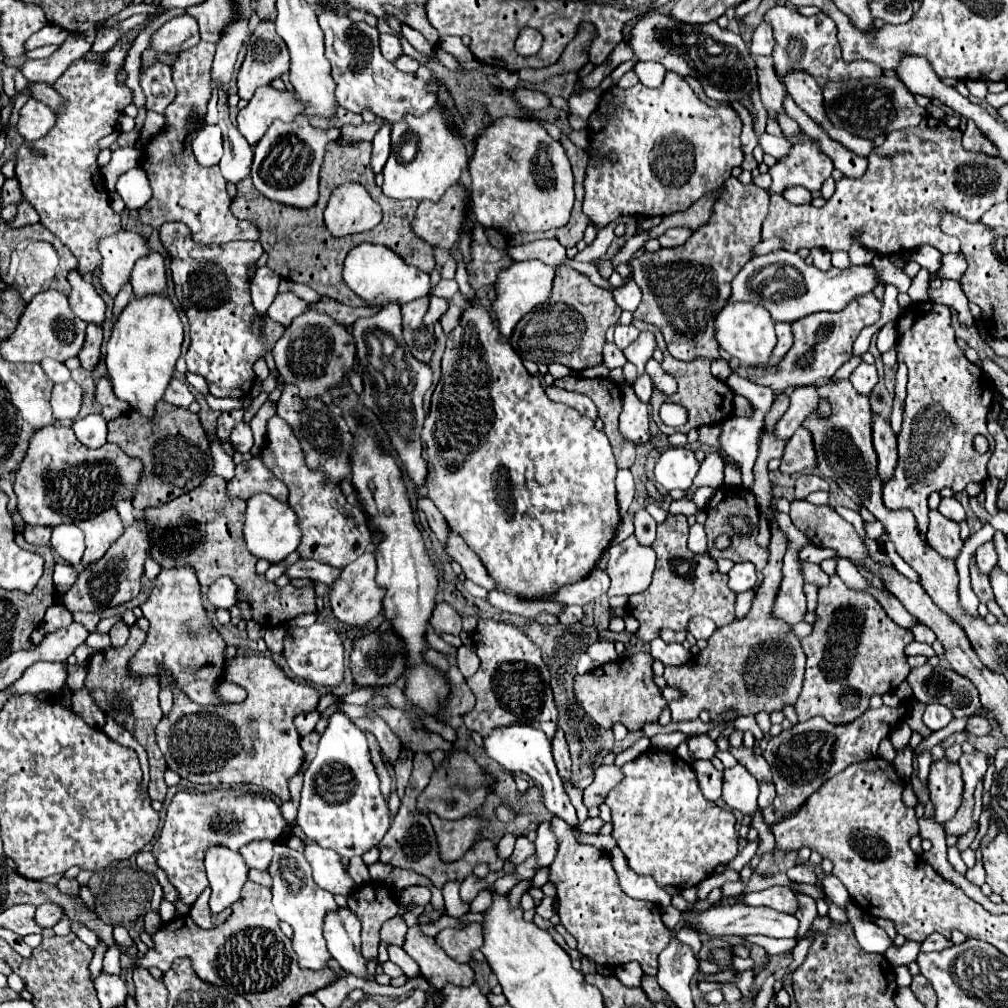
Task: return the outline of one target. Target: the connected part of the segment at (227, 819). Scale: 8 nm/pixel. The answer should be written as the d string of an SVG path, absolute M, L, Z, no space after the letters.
M215 790L211 794L177 792L167 808L165 824L159 840L153 846L157 866L163 868L179 890L179 900L191 906L197 896L209 886L203 866L203 852L207 844L223 844L231 850L239 850L251 840L279 840L287 830L279 806L263 792L239 792L239 790Z

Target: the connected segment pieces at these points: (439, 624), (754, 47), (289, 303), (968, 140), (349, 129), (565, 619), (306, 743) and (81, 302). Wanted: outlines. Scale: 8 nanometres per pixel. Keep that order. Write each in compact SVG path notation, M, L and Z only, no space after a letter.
M445 602L435 606L429 624L435 628L437 634L459 636L459 632L461 632L461 618L459 618L459 614Z
M759 24L751 40L751 54L753 56L771 56L773 54L773 32L769 24Z
M283 292L283 294L275 296L273 304L267 310L267 316L271 316L275 322L287 326L293 318L303 314L307 308L309 308L309 304L305 300L301 300L297 294Z
M967 122L967 128L963 132L963 148L967 150L977 150L977 152L985 152L989 156L997 156L997 148L991 140L987 140L987 136L979 130L979 126L975 122Z
M375 116L375 120L371 124L365 124L365 126L343 126L341 128L341 140L347 140L347 138L351 138L351 140L371 140L377 134L377 130L381 128L383 122L385 120L381 116Z
M567 606L561 614L559 614L559 620L563 624L575 624L575 622L581 622L585 618L583 614L583 608L581 606Z
M315 730L301 736L301 748L305 752L305 762L311 762L315 758L320 737L319 732L315 732Z
M71 272L69 274L69 282L73 286L73 290L69 294L69 304L71 304L73 312L75 312L75 316L85 320L87 324L103 326L105 302L95 292L93 284L89 280L85 280L79 272Z

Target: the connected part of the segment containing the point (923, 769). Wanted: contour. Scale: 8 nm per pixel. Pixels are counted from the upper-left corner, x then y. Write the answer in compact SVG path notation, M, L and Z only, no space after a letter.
M923 750L923 752L919 752L919 756L917 756L917 762L919 762L919 778L921 778L921 780L927 780L929 766L931 766L931 762L933 762L933 758L931 758L931 752L929 752L929 750Z

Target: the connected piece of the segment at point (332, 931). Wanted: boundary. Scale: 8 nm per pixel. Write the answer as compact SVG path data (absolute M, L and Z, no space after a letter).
M337 908L325 916L323 936L327 940L327 948L331 956L339 962L339 966L361 980L375 980L369 976L365 958L361 956L361 924L355 918L355 912L349 908Z

